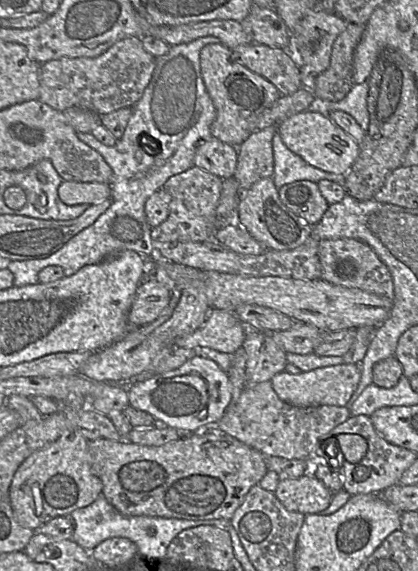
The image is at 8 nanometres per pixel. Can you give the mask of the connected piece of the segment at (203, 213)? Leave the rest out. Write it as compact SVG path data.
M196 165L171 176L161 189L171 196L169 214L158 226L151 229L151 238L158 242L201 242L214 240L216 208L219 202L223 179Z

